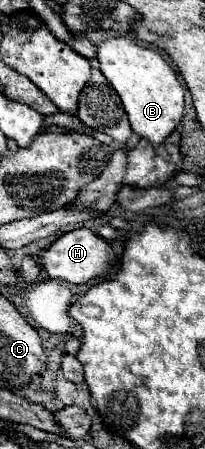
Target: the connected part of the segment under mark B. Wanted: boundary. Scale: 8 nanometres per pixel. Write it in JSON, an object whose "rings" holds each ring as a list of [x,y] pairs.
{"rings":[[[108,37],[96,45],[96,61],[102,75],[120,95],[132,131],[148,139],[152,145],[164,143],[164,139],[176,129],[184,113],[184,87],[174,67],[154,49],[142,47],[126,37]]]}

